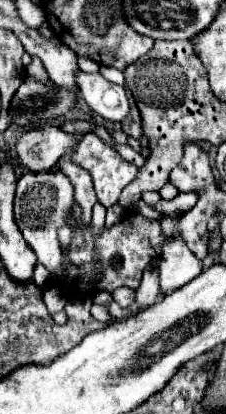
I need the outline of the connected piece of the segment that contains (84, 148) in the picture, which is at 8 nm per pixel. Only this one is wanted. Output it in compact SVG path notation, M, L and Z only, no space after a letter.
M91 132L75 146L73 162L91 174L97 200L105 208L117 204L121 190L139 172L137 166L125 162L113 148L109 148Z

